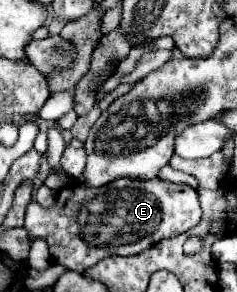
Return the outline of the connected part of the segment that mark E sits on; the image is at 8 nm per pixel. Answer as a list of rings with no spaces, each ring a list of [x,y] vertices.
[[[121,178],[99,188],[85,188],[81,184],[65,186],[63,190],[57,192],[57,200],[51,208],[43,208],[35,200],[31,200],[29,210],[25,212],[25,230],[31,240],[37,238],[47,240],[53,262],[63,264],[65,268],[75,272],[85,272],[87,268],[91,268],[93,264],[97,264],[107,256],[139,254],[163,238],[173,238],[193,228],[199,220],[201,220],[201,202],[191,186],[163,182],[159,178],[151,180]]]

